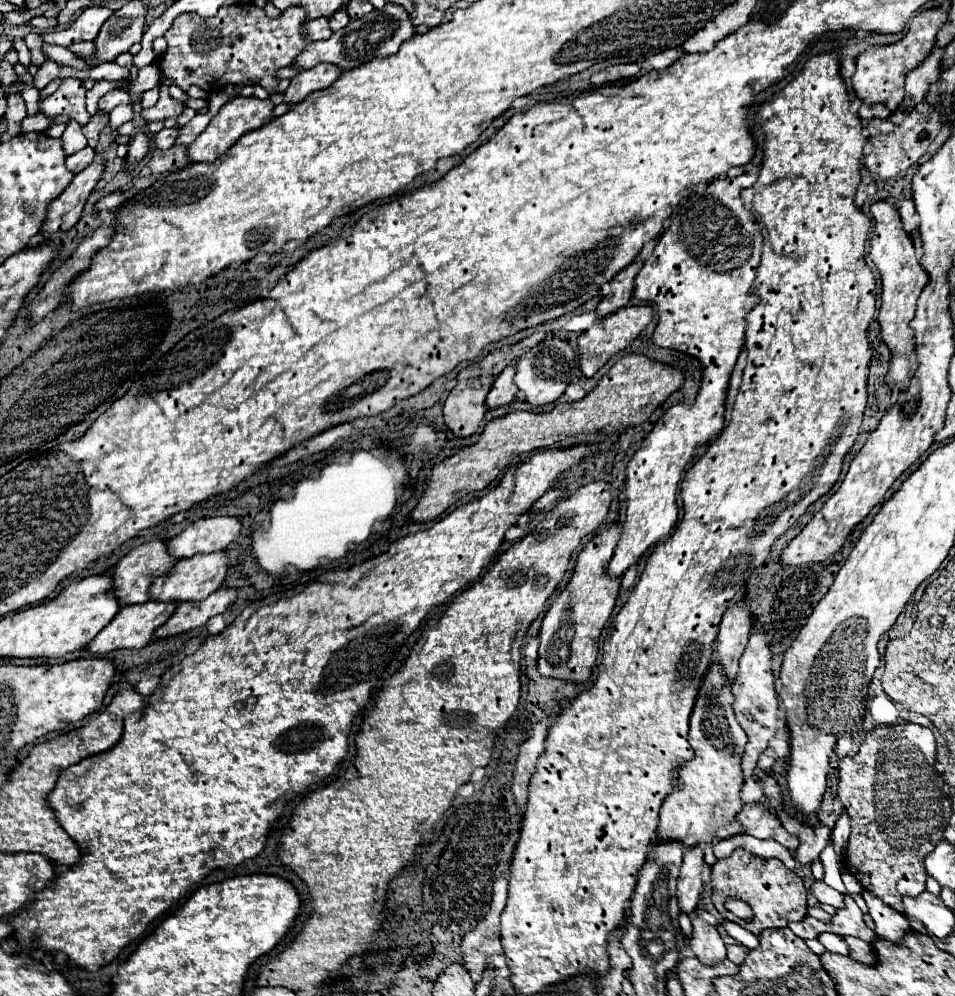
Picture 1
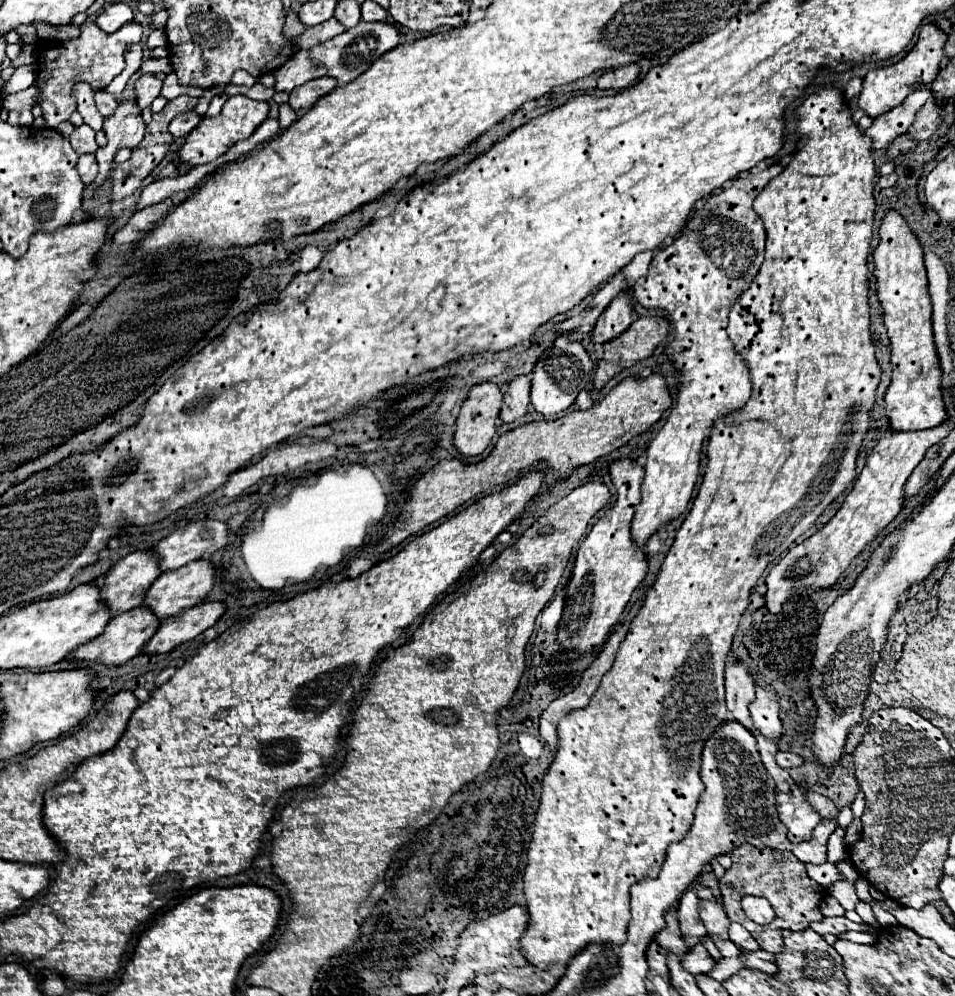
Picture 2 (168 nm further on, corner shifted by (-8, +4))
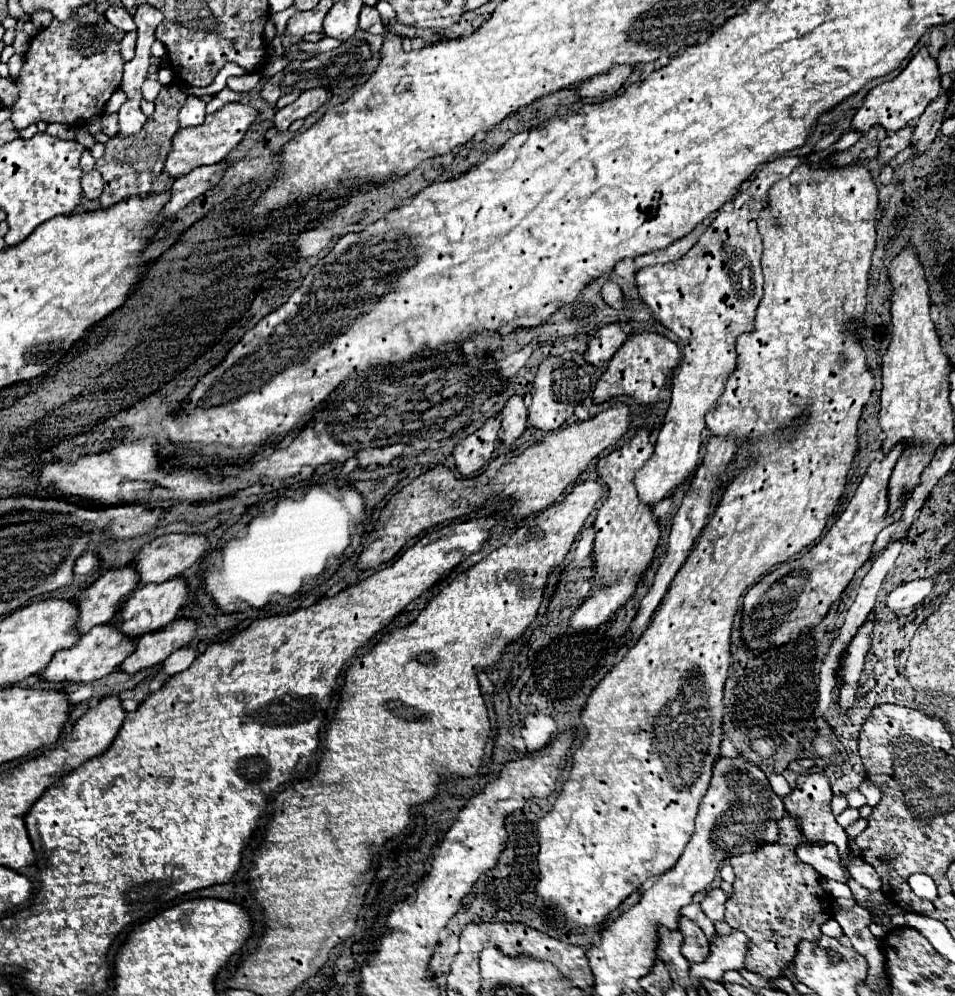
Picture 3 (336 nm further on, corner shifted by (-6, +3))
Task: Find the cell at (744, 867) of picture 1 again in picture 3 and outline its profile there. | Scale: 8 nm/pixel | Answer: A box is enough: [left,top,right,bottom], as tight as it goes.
[725,816,833,980]

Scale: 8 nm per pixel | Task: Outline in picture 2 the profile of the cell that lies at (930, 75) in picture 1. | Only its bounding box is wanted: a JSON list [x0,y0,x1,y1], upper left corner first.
[865,87,933,149]

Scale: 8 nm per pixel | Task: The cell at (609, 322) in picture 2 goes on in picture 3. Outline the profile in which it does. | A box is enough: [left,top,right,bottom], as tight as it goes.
[583,324,627,368]

